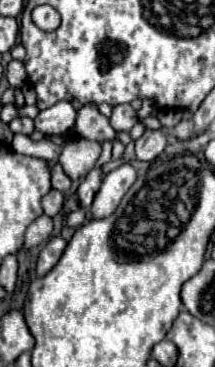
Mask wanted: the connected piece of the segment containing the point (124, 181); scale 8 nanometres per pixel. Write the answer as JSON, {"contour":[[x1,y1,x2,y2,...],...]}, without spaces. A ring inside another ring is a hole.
{"contour":[[121,164,119,168,105,174,101,188,95,194,95,200,93,200,93,206,91,206,93,218,111,216,115,212,115,208,119,206,121,198,125,196,125,192,133,186,135,176,137,176,137,172,131,164]]}

